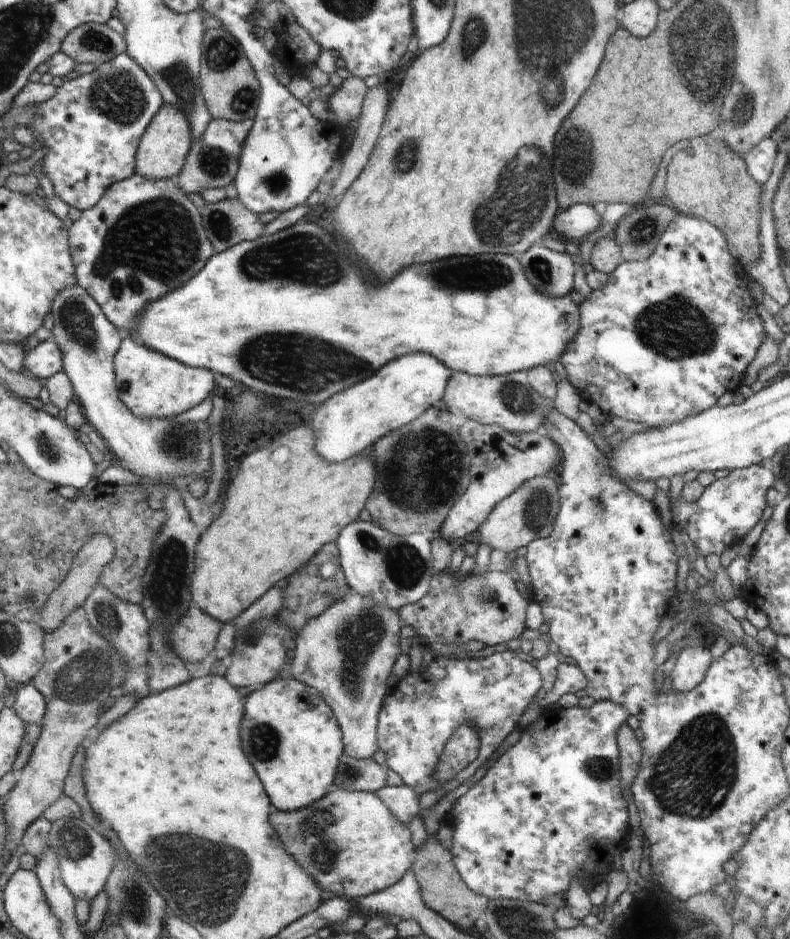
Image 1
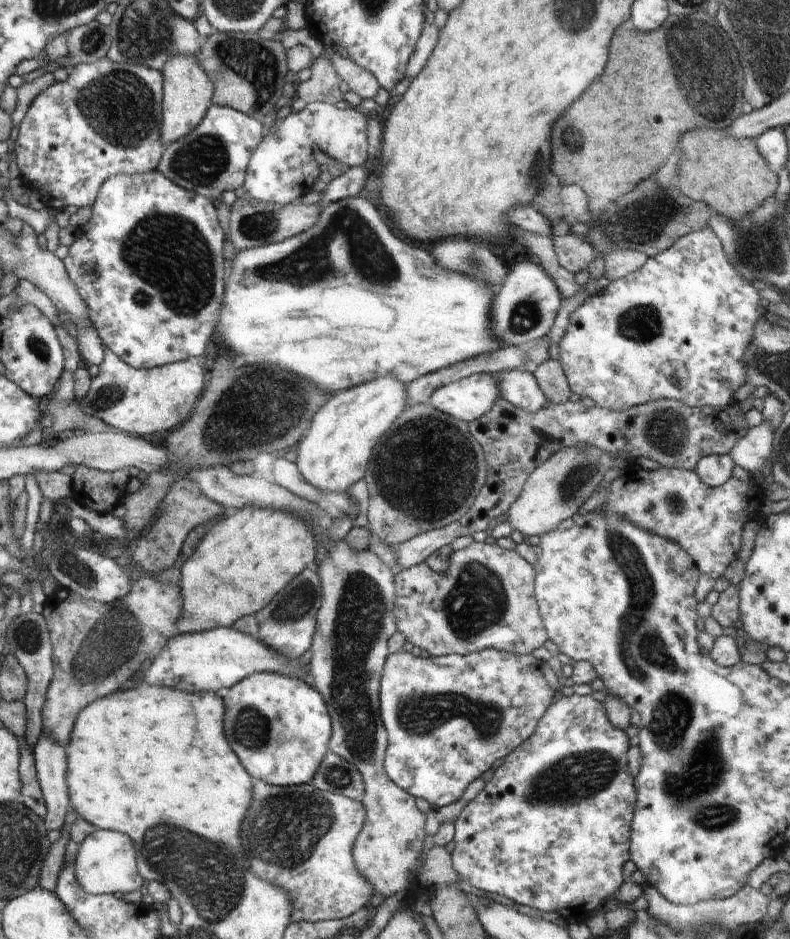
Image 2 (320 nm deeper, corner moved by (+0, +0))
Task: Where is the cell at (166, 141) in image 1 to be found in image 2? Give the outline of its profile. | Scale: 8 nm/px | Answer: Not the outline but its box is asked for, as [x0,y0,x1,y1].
[161,53,215,146]

